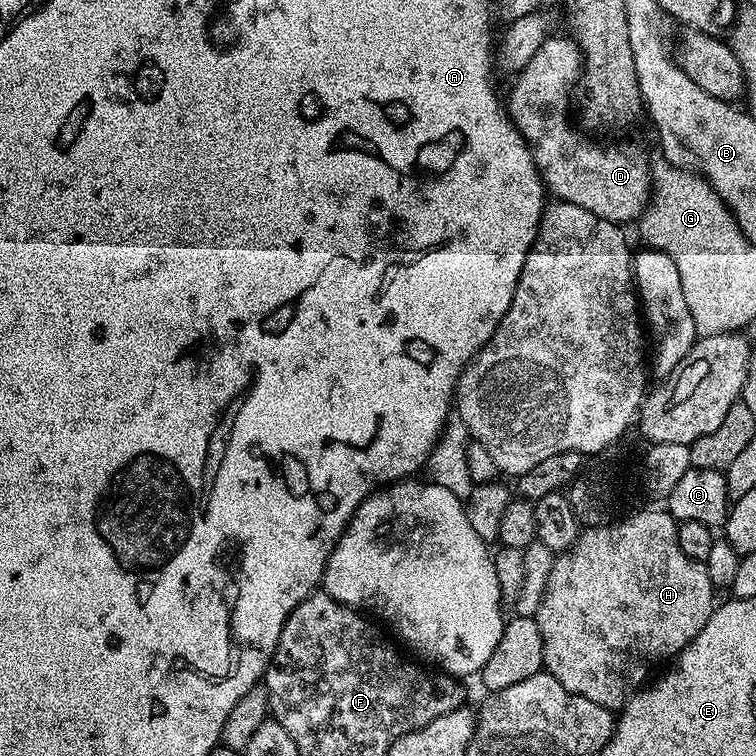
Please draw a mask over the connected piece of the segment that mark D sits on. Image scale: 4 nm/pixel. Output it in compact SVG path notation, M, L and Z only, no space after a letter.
M549 35L548 39L538 46L534 58L526 62L522 71L515 73L512 89L506 92L506 111L509 120L520 131L520 137L526 141L536 163L536 169L540 171L540 178L549 193L552 192L557 201L582 206L584 210L590 210L600 218L606 218L610 222L621 226L639 221L644 211L648 209L652 199L652 172L648 168L648 160L636 148L618 148L608 144L595 144L587 140L587 135L578 133L572 129L568 121L568 95L572 87L577 87L582 75L581 50L575 40L567 35Z

